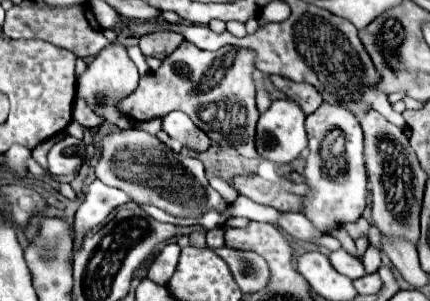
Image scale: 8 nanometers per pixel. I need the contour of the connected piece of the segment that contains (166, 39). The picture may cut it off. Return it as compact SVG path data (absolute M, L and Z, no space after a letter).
M161 30L161 32L155 32L155 34L142 36L139 40L139 47L144 55L161 60L161 58L173 53L181 42L183 42L183 36L173 34L169 30Z

